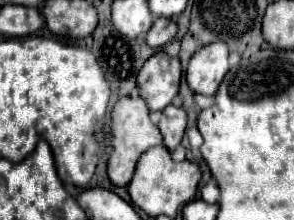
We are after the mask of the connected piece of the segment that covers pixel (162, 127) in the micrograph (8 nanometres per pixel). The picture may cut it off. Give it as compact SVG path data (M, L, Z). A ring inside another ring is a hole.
M167 105L163 111L161 111L161 119L157 123L161 135L163 135L163 145L173 151L181 139L183 139L183 133L185 133L185 125L187 125L187 115L181 107L175 107L175 105Z

